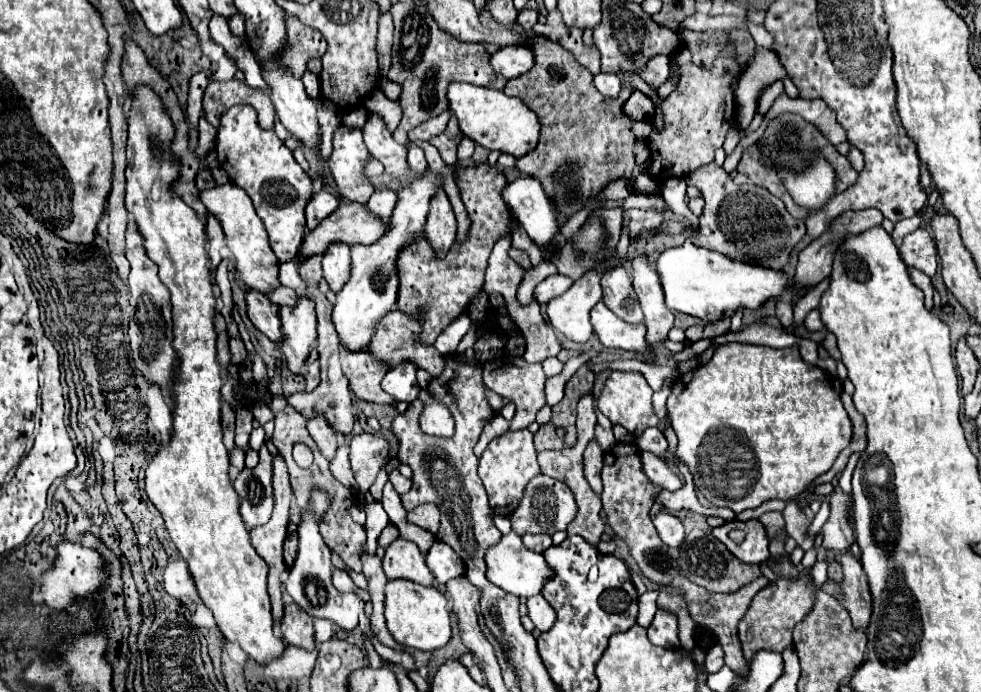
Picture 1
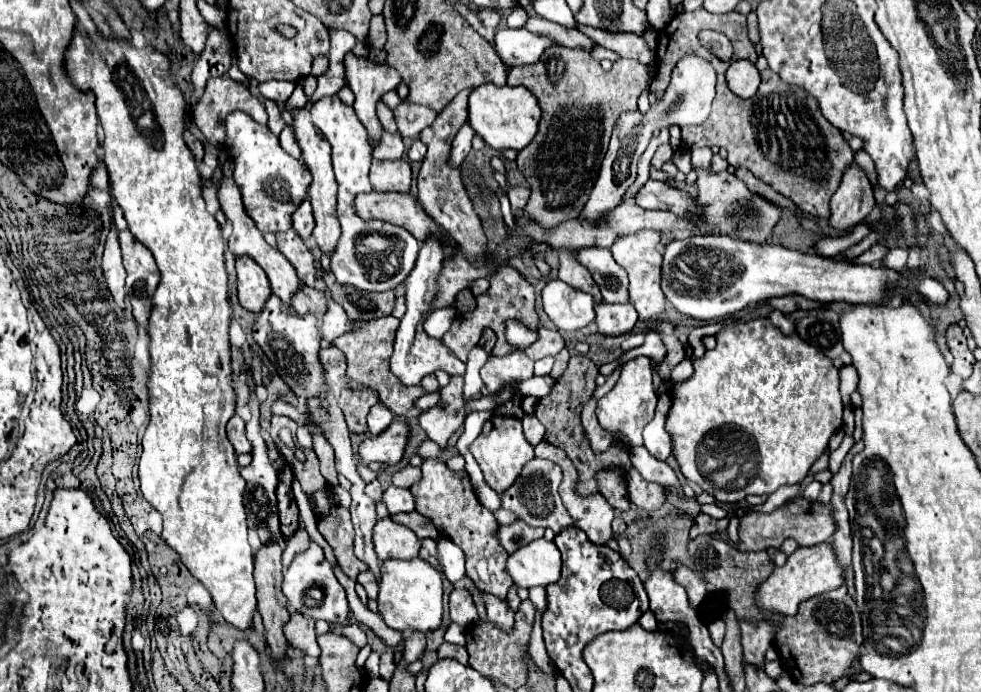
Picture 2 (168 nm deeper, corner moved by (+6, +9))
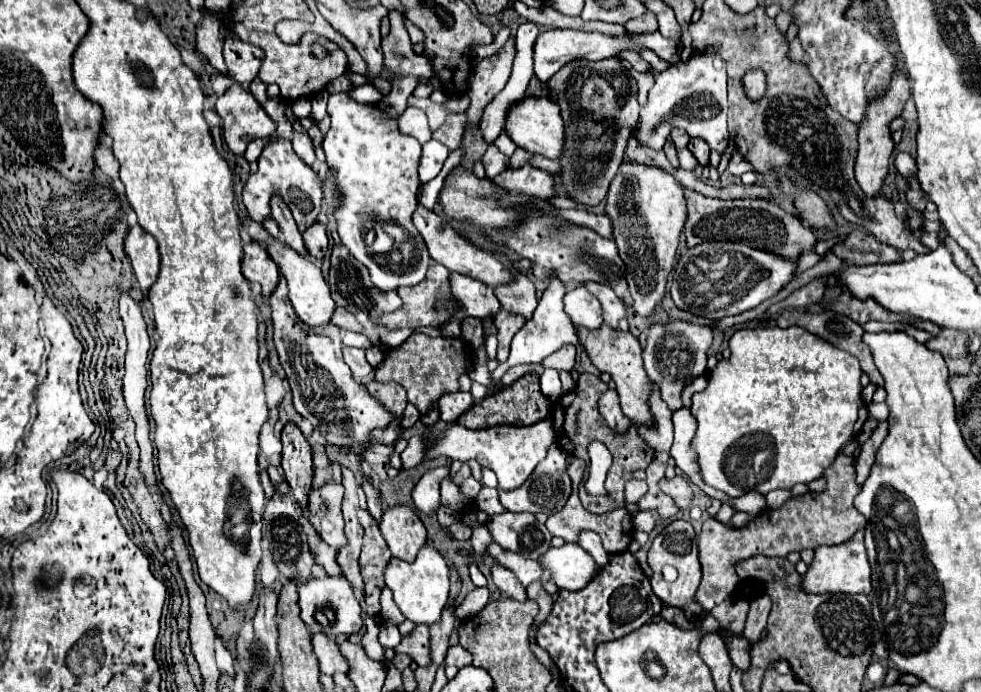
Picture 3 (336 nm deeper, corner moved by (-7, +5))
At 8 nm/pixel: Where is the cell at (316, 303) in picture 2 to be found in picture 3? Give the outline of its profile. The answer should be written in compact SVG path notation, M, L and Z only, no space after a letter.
M335 307L335 315L331 317L331 323L341 327L341 329L349 329L349 331L355 331L355 333L361 333L361 325L355 321L355 317L345 311L343 307Z

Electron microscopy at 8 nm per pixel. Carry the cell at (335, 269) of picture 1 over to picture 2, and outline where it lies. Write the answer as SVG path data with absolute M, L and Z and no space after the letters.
M300 109L300 111L292 111L294 117L294 131L296 131L296 139L298 145L302 149L302 159L306 163L306 167L312 173L312 185L308 189L308 199L312 203L314 209L314 219L316 219L316 227L312 231L316 243L320 245L322 251L332 253L334 245L338 243L338 215L336 215L336 191L338 191L338 183L334 179L334 171L332 171L332 161L330 161L330 143L326 143L326 137L314 127L314 123L310 121L310 113L308 109Z

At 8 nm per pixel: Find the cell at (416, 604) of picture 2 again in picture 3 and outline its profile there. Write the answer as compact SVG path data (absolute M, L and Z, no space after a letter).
M427 545L419 551L415 563L407 563L407 561L393 557L385 569L385 583L393 591L393 599L405 619L413 621L415 625L421 625L421 623L433 625L441 619L443 607L449 597L449 587L451 587L449 575L451 575L451 571L449 571L445 559L439 555L439 551L435 551L431 545Z

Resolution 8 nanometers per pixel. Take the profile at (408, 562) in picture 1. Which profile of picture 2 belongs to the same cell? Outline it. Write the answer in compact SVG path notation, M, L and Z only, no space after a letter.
M392 517L378 519L372 529L372 539L378 559L412 559L420 551L420 539L412 529L392 521Z

